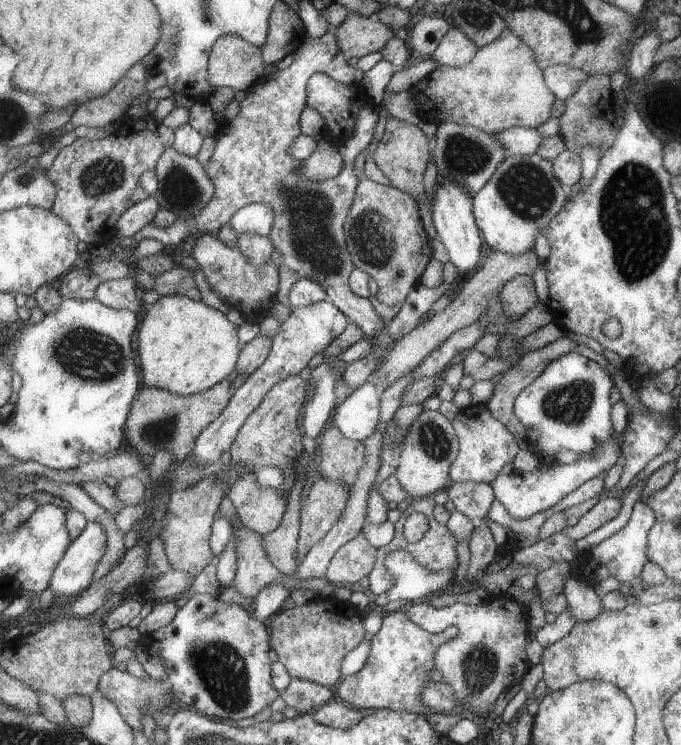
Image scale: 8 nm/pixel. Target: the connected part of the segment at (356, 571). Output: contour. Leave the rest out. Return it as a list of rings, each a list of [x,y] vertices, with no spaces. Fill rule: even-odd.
[[[359,533],[349,540],[328,563],[325,579],[334,586],[356,584],[372,572],[377,561],[377,548]]]

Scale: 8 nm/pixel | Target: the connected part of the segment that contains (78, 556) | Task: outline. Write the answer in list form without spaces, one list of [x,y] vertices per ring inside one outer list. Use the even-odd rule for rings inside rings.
[[[90,521],[83,533],[73,540],[49,582],[54,598],[76,596],[90,586],[107,549],[106,537],[105,528]]]

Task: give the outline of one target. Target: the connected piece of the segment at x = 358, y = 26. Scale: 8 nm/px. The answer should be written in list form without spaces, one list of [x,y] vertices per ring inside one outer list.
[[[350,13],[345,22],[332,31],[342,54],[350,59],[352,56],[362,58],[370,53],[381,52],[394,37],[392,29],[376,18]]]

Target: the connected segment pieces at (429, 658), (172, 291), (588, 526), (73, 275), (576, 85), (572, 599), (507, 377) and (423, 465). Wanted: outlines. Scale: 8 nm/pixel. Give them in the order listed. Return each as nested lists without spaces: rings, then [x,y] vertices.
[[[385,612],[380,630],[372,636],[367,664],[338,683],[334,688],[336,697],[367,712],[388,709],[426,717],[429,707],[425,705],[424,688],[432,681],[428,674],[435,669],[438,647],[456,638],[459,632],[459,628],[452,625],[440,633],[430,633],[403,612]]]
[[[174,266],[173,269],[156,276],[155,286],[152,290],[161,297],[180,295],[194,299],[196,302],[201,300],[201,292],[197,289],[192,270],[181,266]]]
[[[628,489],[623,491],[621,498],[600,498],[598,504],[590,510],[587,514],[579,518],[579,522],[575,526],[567,526],[563,531],[575,541],[582,540],[591,532],[598,530],[604,526],[609,520],[612,520],[621,509],[621,501],[626,496]]]
[[[87,264],[70,270],[58,287],[64,299],[92,300],[95,298],[95,288],[101,280],[88,268]]]
[[[552,65],[543,69],[545,82],[549,89],[558,99],[563,101],[576,94],[589,77],[585,70],[567,67],[566,65]]]
[[[567,579],[563,588],[567,605],[577,622],[594,620],[602,611],[601,599],[585,580]]]
[[[569,332],[567,335],[561,339],[558,339],[552,343],[545,345],[543,348],[537,348],[536,350],[526,352],[521,356],[520,360],[510,367],[505,373],[503,373],[502,379],[494,387],[494,394],[492,398],[485,404],[486,408],[490,411],[490,414],[501,422],[510,434],[514,436],[520,450],[528,451],[528,441],[526,436],[525,426],[520,422],[520,419],[516,416],[513,411],[513,406],[516,397],[524,390],[527,386],[530,386],[539,374],[554,360],[555,358],[560,358],[563,354],[574,351],[578,346],[578,343],[572,341],[569,337]]]
[[[424,410],[409,426],[409,434],[403,440],[400,465],[396,478],[409,494],[410,500],[420,499],[420,496],[430,496],[434,492],[442,491],[453,484],[448,478],[448,468],[452,468],[458,454],[458,437],[456,428],[452,428],[450,421],[440,411]]]

